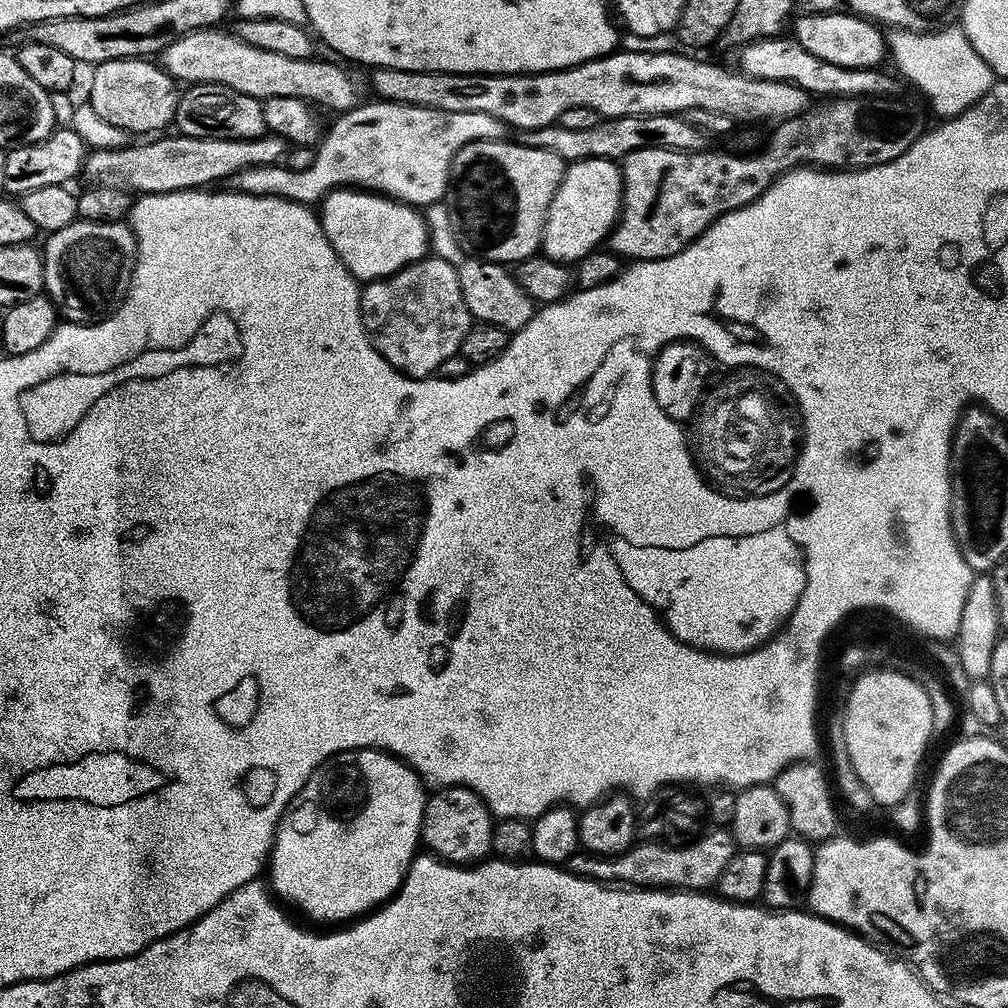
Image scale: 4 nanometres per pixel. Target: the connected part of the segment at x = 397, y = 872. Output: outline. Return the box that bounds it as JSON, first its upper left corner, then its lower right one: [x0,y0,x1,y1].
[266,748,425,926]

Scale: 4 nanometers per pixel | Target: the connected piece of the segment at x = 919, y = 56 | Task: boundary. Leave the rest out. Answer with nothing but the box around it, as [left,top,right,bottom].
[886,26,996,119]

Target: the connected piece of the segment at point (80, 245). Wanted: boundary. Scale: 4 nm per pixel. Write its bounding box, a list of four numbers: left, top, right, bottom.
[42,218,136,324]

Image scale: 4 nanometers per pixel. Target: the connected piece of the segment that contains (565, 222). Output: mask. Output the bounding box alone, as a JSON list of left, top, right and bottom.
[543,160,624,265]

